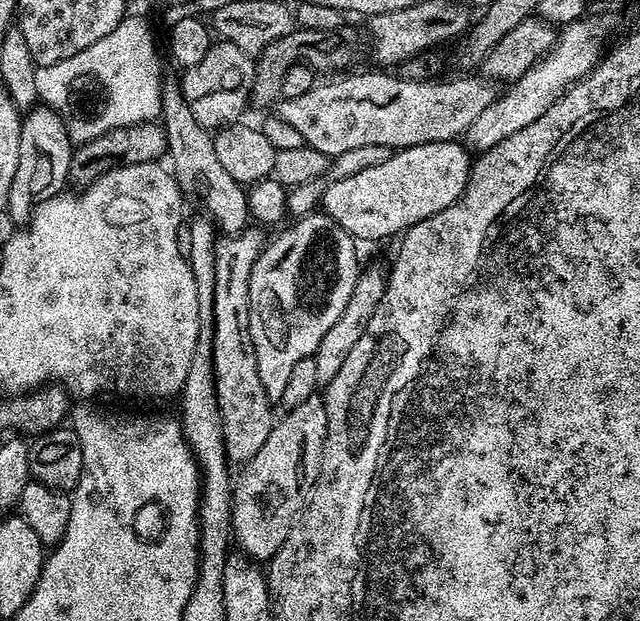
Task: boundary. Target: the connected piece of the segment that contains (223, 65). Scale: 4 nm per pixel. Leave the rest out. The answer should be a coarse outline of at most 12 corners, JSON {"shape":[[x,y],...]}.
{"shape":[[215,41],[182,72],[183,96],[203,127],[238,124],[256,60]]}

